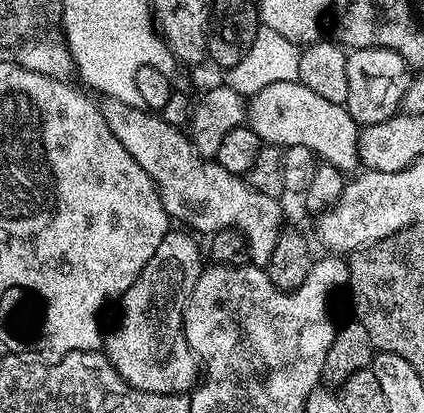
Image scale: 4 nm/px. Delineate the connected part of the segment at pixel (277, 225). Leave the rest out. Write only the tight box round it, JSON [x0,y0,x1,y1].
[100,99,284,266]

